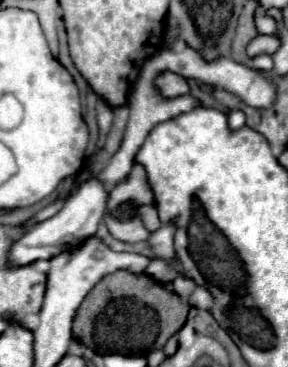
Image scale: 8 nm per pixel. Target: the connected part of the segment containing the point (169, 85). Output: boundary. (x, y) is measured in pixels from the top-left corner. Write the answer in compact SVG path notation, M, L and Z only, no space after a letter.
M170 70L158 74L154 84L156 84L162 98L174 98L176 94L188 94L190 92L188 80L176 72L170 72Z

